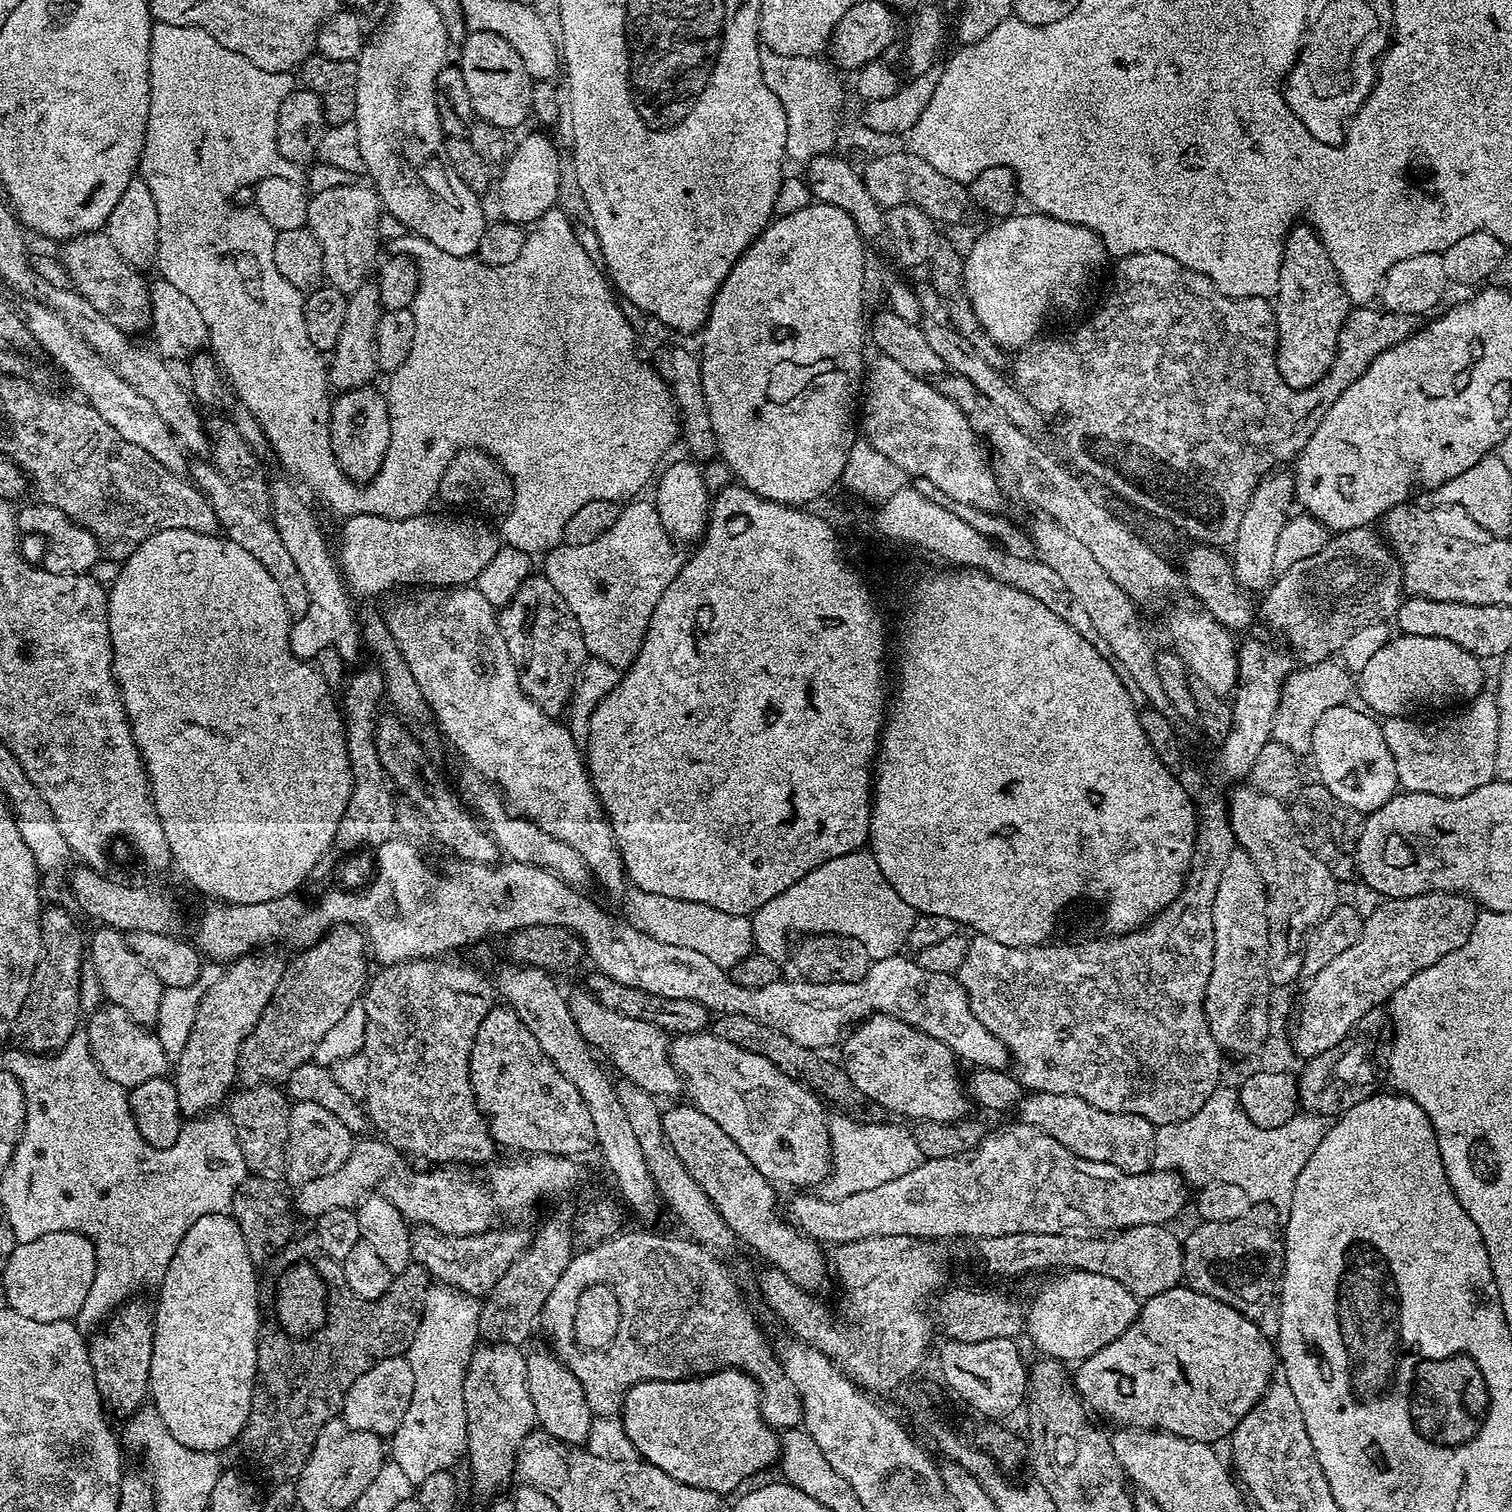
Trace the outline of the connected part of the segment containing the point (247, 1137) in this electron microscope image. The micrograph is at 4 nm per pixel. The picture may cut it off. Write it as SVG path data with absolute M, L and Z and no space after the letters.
M275 1083L244 1086L241 1092L233 1091L226 1100L226 1115L232 1121L232 1129L249 1173L267 1180L276 1180L283 1173L288 1141L290 1100L281 1089L280 1093L276 1088L279 1087Z

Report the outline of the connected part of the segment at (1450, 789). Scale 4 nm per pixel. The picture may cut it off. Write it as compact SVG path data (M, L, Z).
M1495 695L1475 696L1456 711L1460 710L1461 712L1456 712L1453 716L1444 716L1441 720L1412 720L1416 718L1403 715L1390 716L1383 721L1386 746L1390 746L1390 754L1396 767L1396 779L1403 791L1458 798L1496 779L1494 758L1498 754L1498 706Z

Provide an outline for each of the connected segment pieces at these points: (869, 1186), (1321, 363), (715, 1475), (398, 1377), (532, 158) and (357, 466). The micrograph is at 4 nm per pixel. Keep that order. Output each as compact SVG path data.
M835 1114L828 1117L828 1133L830 1134L830 1146L832 1147L832 1170L827 1180L822 1185L822 1195L825 1200L841 1200L850 1194L858 1194L858 1190L874 1190L874 1186L882 1186L882 1182L894 1182L894 1178L902 1178L902 1174L910 1174L910 1170L914 1170L914 1166L918 1166L922 1159L920 1151L918 1150L918 1142L915 1135L911 1131L908 1132L903 1128L903 1123L892 1122L896 1124L859 1124L856 1120L851 1120L848 1116L835 1116Z
M1311 226L1293 227L1282 247L1284 256L1280 260L1280 277L1274 293L1276 365L1286 386L1309 388L1330 370L1344 320L1354 305L1348 299L1340 272L1326 246Z
M723 1368L720 1372L711 1372L709 1376L693 1376L690 1380L647 1380L636 1384L624 1396L622 1423L637 1453L647 1463L658 1466L664 1472L671 1472L674 1479L684 1484L692 1484L696 1488L705 1488L711 1492L729 1494L728 1492L734 1491L743 1480L750 1479L755 1472L760 1472L763 1468L770 1467L771 1464L773 1467L780 1458L780 1436L777 1429L771 1428L764 1420L760 1409L760 1387L747 1372L741 1372L739 1368Z
M404 1356L386 1358L366 1374L362 1374L350 1386L344 1395L342 1419L350 1430L358 1430L366 1434L374 1434L381 1438L390 1438L398 1430L402 1422L402 1414L406 1414L406 1406L410 1406L410 1398L414 1394L414 1370L410 1370L410 1362Z
M532 132L520 140L520 145L513 147L508 153L508 159L502 165L502 171L498 176L498 188L500 184L500 212L505 221L510 224L531 226L536 223L542 214L546 214L551 208L557 207L560 196L560 152L556 144L548 136L540 132Z
M376 386L339 393L330 404L328 437L332 443L332 456L336 460L336 465L352 480L370 482L384 465L386 452L390 446L387 395L381 389L379 392Z

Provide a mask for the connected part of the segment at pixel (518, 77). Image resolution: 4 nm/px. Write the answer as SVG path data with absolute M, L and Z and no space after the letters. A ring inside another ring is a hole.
M474 31L465 35L459 48L458 67L470 94L473 117L477 121L505 130L516 128L524 119L529 119L534 81L530 74L526 74L526 66L522 66L518 50L514 50L514 46L510 46L510 42L506 42L506 38L498 34Z

